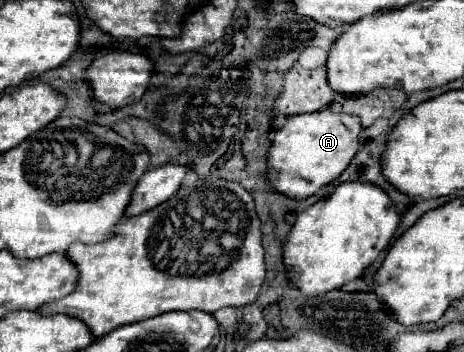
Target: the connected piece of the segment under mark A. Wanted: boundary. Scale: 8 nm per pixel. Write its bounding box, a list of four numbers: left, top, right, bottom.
[267,108,361,200]

